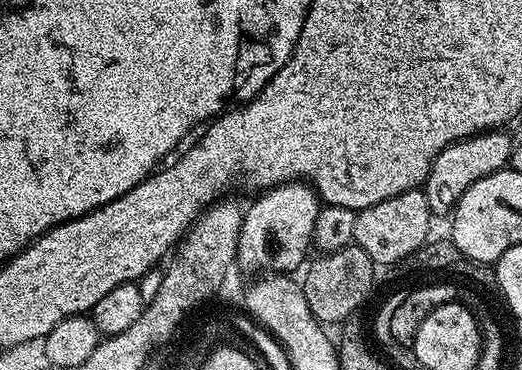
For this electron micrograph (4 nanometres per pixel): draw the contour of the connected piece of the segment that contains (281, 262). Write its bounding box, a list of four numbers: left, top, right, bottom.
[237,181,320,273]

